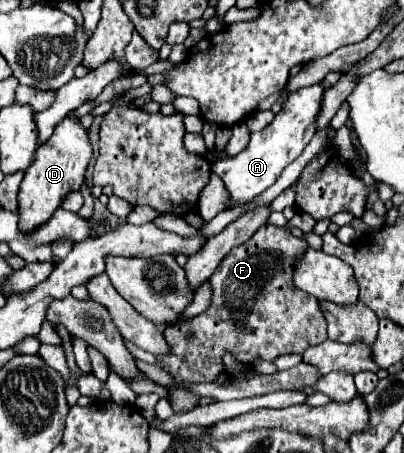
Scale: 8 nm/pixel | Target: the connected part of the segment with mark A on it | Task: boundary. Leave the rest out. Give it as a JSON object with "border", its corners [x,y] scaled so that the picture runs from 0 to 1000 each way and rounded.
{"border":[[[795,181],[715,203],[705,225],[700,225],[696,247],[681,252],[676,269],[661,283],[651,283],[646,291],[621,296],[616,322],[601,336],[592,336],[577,349],[562,344],[557,353],[542,353],[522,366],[527,380],[537,380],[537,389],[557,402],[562,419],[572,424],[577,455],[606,450],[606,446],[626,442],[636,428],[646,428],[651,419],[661,419],[671,406],[681,406],[681,397],[696,389],[696,380],[730,349],[745,344],[755,322],[790,291],[785,256],[795,247],[800,203],[804,203],[804,190]]]}

